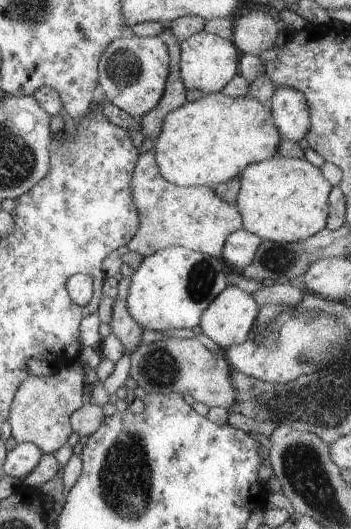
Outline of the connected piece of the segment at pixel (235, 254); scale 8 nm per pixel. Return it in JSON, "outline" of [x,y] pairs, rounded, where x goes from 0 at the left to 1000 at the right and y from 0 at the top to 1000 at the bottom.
{"outline":[[[692,429],[655,442],[641,456],[630,486],[644,501],[687,514],[732,480],[749,452],[701,437]]]}

